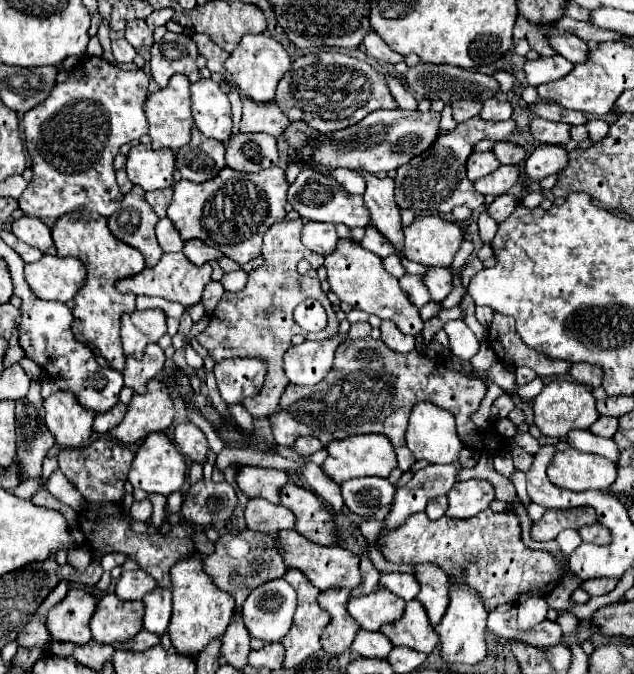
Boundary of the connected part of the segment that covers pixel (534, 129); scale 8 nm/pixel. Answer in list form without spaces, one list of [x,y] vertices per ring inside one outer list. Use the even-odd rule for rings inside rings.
[[[533,118],[529,124],[531,136],[541,144],[567,144],[569,142],[569,128],[565,122],[551,122],[543,118]]]

